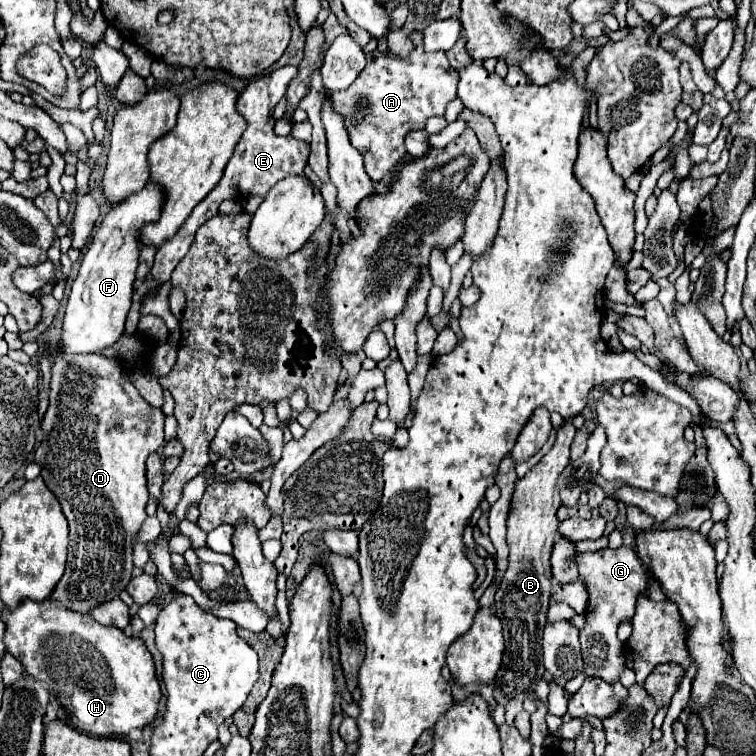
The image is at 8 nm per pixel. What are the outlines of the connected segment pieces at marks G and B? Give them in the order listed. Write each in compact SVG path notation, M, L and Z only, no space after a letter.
M629 547L619 549L599 549L595 553L579 553L579 579L587 583L589 593L589 607L585 613L585 627L579 631L581 651L585 661L585 675L587 677L601 677L607 683L619 681L621 673L625 671L625 657L623 657L623 643L617 637L617 627L621 621L631 619L635 613L635 601L639 593L645 593L649 571L643 567L637 553Z
M565 421L555 437L551 451L515 485L511 509L507 517L507 545L509 567L495 593L495 613L503 623L505 653L499 677L495 677L493 691L497 703L507 709L507 723L515 721L515 715L523 709L525 697L535 691L535 685L545 673L541 637L547 621L547 607L551 597L551 549L557 537L557 509L561 507L559 493L555 493L555 481L569 461L569 447L575 435L575 425Z

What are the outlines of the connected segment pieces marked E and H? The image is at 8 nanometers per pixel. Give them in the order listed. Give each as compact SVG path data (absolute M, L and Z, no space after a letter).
M285 65L281 69L275 69L271 75L261 77L257 81L251 81L245 91L239 95L237 99L237 113L247 121L247 129L239 141L239 145L235 147L235 153L231 157L231 161L227 163L225 175L219 181L219 185L193 209L191 217L183 223L183 229L179 231L179 235L173 241L165 241L155 255L155 263L151 267L151 275L157 283L167 283L171 281L171 273L177 267L177 263L185 257L185 253L189 251L197 229L211 217L217 215L219 205L227 199L239 199L239 195L243 199L259 195L265 197L267 191L281 179L289 177L289 175L303 175L307 161L309 161L309 143L305 141L297 141L295 137L287 135L281 137L273 131L275 127L275 119L273 119L273 107L277 105L277 101L285 95L287 85L291 83L291 79L297 75L297 67L293 65Z
M27 599L17 609L5 607L5 647L19 657L29 675L53 691L77 729L99 737L145 729L155 721L161 701L155 661L139 637L127 637L121 631L131 623L129 607L121 599L99 605L91 615L63 609L51 599L41 603Z

